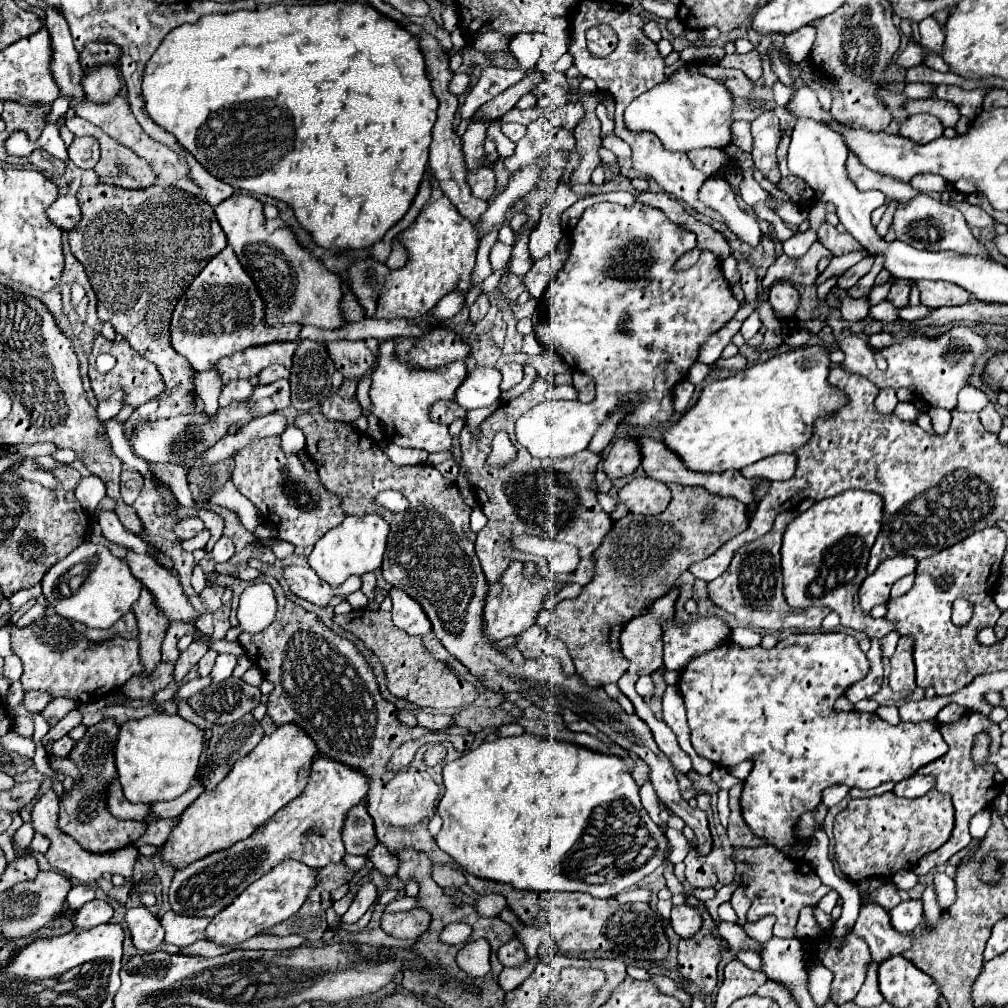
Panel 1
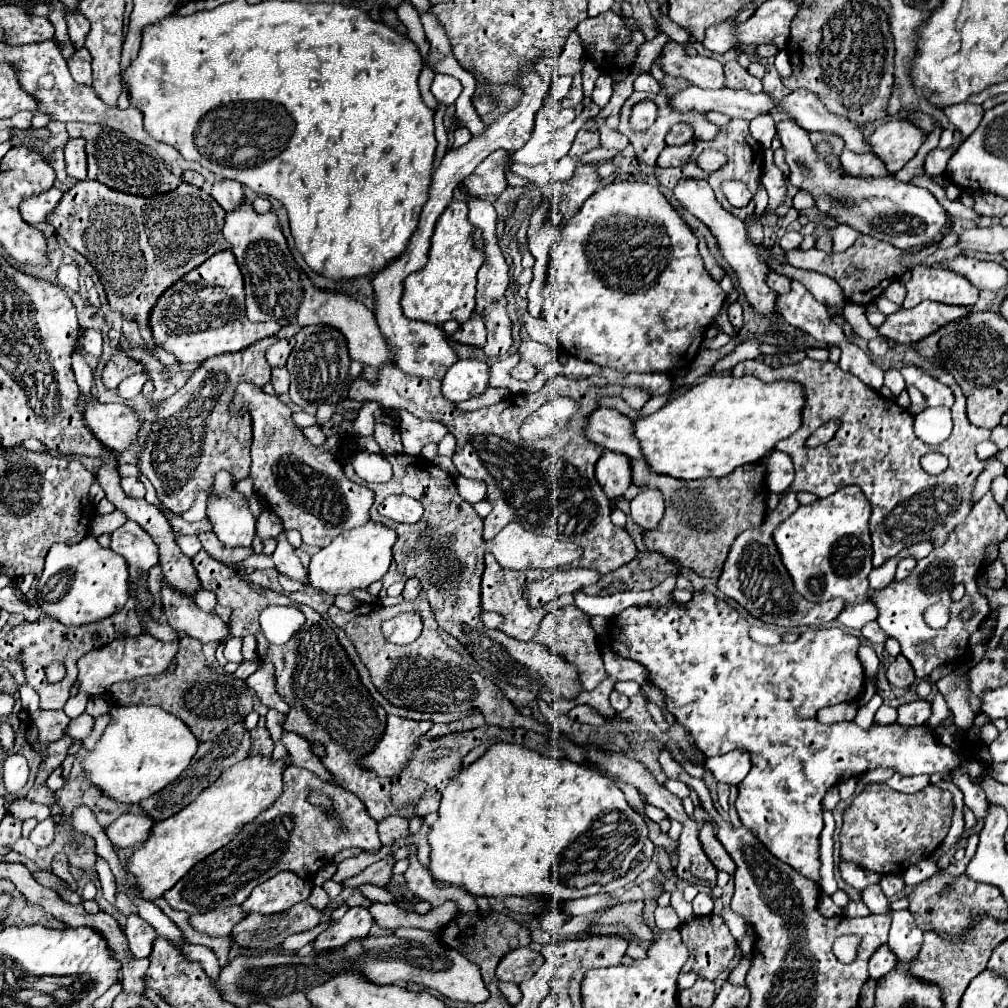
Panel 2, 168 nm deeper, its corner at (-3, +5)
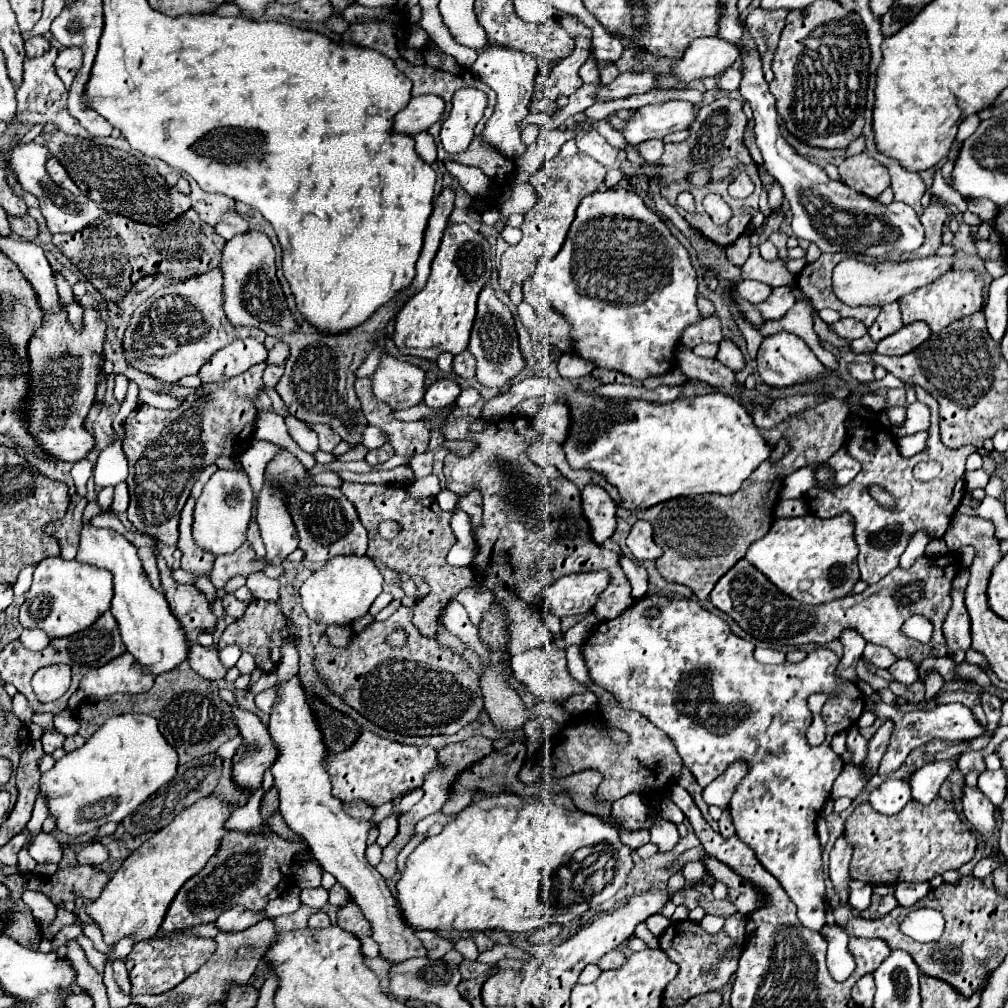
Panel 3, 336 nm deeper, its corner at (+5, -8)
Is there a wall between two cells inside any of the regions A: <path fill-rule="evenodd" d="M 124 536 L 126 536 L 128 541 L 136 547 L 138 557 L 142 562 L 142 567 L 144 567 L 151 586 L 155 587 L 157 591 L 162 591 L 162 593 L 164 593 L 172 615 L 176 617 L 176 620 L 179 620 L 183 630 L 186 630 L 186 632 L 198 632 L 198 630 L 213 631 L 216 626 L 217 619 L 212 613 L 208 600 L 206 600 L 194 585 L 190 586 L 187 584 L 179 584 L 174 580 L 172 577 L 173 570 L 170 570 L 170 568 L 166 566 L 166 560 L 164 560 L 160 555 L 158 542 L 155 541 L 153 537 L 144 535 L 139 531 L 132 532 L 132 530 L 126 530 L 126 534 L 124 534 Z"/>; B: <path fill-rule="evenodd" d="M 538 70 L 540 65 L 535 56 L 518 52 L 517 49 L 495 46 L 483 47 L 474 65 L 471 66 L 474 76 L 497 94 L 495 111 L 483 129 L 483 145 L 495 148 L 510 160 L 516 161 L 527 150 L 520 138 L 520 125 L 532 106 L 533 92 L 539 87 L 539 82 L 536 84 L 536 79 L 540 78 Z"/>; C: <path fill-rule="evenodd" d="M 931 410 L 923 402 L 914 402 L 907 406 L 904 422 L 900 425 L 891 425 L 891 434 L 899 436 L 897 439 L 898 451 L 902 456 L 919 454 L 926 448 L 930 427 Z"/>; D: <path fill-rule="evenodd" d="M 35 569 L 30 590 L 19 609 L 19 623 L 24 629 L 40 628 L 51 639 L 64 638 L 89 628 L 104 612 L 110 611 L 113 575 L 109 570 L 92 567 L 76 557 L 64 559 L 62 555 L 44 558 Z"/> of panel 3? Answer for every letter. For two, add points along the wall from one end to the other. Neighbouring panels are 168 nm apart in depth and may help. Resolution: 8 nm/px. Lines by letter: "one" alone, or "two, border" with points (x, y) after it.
A: two, border (157, 548), (154, 550), (154, 555), (162, 590)
B: one
C: two, border (926, 430), (923, 429), (913, 434), (899, 437)
D: one

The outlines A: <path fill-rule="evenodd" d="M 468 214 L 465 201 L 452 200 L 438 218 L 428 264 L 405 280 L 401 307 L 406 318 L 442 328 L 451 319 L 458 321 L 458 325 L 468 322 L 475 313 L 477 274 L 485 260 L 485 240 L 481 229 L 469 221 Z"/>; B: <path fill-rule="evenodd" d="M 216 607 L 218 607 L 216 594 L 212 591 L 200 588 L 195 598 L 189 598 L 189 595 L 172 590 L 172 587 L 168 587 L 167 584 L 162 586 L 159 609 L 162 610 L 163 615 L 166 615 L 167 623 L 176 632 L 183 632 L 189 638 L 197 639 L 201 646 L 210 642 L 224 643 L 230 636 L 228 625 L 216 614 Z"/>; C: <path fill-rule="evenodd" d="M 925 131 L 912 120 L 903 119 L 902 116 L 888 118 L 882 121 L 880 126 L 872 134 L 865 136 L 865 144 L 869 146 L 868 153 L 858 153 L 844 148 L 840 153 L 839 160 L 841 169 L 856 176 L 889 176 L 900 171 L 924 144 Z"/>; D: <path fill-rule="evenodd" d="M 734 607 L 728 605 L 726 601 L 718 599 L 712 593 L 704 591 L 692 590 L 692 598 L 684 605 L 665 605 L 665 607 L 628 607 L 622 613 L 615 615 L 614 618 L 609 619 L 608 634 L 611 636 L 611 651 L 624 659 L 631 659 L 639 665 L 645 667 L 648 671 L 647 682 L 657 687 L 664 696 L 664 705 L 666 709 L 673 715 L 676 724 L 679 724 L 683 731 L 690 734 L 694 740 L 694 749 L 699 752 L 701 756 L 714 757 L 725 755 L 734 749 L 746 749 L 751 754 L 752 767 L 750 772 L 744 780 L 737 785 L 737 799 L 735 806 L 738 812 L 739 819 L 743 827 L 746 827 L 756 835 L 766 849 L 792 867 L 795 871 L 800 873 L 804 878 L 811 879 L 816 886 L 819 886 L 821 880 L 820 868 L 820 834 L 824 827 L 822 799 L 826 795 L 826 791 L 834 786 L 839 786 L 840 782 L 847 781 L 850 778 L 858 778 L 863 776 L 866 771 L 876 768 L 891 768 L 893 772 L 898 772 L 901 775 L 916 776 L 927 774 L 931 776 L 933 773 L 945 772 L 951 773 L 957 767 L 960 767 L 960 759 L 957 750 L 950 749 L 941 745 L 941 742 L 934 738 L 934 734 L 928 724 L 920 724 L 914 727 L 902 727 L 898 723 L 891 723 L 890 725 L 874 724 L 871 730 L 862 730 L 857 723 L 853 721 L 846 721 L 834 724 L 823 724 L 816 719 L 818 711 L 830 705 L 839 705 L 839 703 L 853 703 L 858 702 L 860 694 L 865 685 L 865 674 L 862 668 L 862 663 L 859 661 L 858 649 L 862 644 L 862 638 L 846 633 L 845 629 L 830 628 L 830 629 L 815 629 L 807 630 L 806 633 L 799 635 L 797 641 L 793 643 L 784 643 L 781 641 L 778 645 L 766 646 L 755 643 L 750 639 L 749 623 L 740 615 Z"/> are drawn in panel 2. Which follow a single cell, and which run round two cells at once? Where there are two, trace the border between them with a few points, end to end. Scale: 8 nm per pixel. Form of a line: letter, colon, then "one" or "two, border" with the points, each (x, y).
A: one
B: two, border (194, 598), (193, 600), (203, 610), (215, 614)
C: two, border (869, 151), (880, 160), (884, 165), (884, 169), (889, 174)
D: one

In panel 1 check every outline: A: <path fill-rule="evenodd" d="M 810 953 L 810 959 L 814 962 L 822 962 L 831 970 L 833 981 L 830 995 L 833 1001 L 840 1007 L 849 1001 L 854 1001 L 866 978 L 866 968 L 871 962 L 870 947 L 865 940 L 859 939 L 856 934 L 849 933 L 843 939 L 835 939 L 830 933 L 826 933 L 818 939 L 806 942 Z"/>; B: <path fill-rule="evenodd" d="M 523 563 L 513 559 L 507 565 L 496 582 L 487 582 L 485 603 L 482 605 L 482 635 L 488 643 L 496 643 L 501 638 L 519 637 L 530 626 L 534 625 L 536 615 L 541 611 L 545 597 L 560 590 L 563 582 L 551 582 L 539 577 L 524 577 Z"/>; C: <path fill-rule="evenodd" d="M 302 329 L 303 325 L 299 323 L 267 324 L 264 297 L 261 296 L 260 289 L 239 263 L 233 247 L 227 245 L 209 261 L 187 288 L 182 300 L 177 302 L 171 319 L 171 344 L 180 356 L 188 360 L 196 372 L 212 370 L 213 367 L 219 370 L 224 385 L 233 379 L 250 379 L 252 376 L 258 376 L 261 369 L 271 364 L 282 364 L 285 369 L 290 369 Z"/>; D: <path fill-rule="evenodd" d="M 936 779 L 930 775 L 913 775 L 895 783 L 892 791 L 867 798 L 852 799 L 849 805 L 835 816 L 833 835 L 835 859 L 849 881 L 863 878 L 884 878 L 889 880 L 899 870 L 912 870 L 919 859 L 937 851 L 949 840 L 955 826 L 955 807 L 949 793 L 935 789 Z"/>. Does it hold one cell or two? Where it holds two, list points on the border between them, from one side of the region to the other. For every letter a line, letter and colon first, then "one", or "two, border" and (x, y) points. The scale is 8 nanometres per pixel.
A: one
B: one
C: two, border (297, 341), (277, 341), (247, 347), (244, 350), (224, 356), (214, 367)
D: two, border (934, 789), (929, 789), (920, 796), (911, 798), (902, 797), (891, 791)

